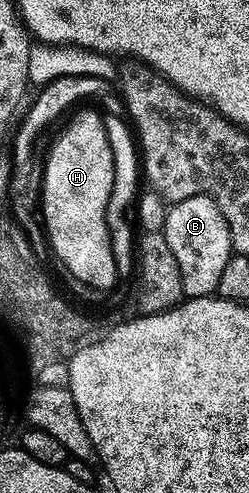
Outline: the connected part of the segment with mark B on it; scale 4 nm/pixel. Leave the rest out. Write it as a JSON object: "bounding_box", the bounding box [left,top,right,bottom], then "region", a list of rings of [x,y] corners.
{"bounding_box":[162,194,233,299],"region":[[[207,194],[189,196],[189,200],[174,203],[165,216],[162,234],[177,259],[177,268],[181,268],[181,288],[184,299],[209,298],[215,294],[217,280],[225,264],[229,264],[233,253],[229,224],[221,216],[221,208]]]}

